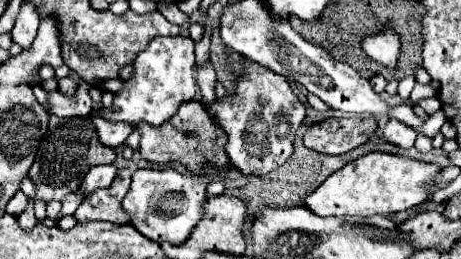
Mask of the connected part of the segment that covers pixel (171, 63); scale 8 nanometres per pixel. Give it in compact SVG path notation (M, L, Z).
M187 36L173 38L153 38L135 60L135 72L131 80L115 94L115 100L109 108L101 106L99 116L109 122L149 122L153 126L169 120L181 102L193 100L197 94L195 82L195 42Z

